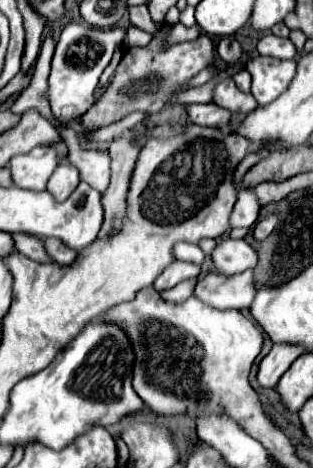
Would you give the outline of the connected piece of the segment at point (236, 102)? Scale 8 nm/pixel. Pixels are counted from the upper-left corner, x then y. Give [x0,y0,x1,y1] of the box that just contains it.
[212,78,258,114]

